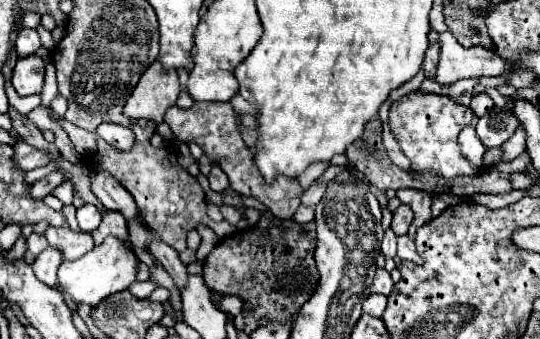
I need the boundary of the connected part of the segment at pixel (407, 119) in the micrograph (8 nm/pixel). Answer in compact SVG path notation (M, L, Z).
M411 92L403 96L401 100L391 104L389 110L389 128L393 136L397 138L401 152L411 160L411 168L415 172L433 172L435 176L441 176L445 180L451 180L455 176L483 176L493 166L503 162L503 148L487 148L483 162L479 166L473 166L459 150L457 136L463 126L471 124L471 110L463 104L453 102L451 98L437 96L437 94L421 94Z

